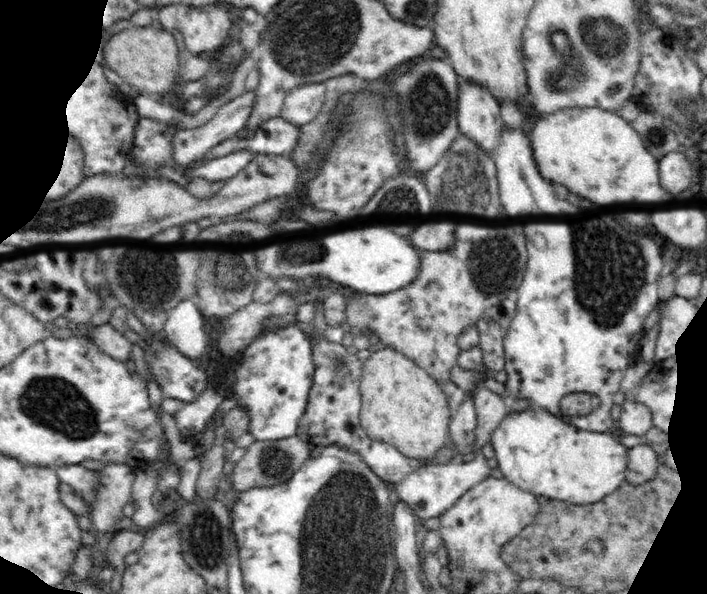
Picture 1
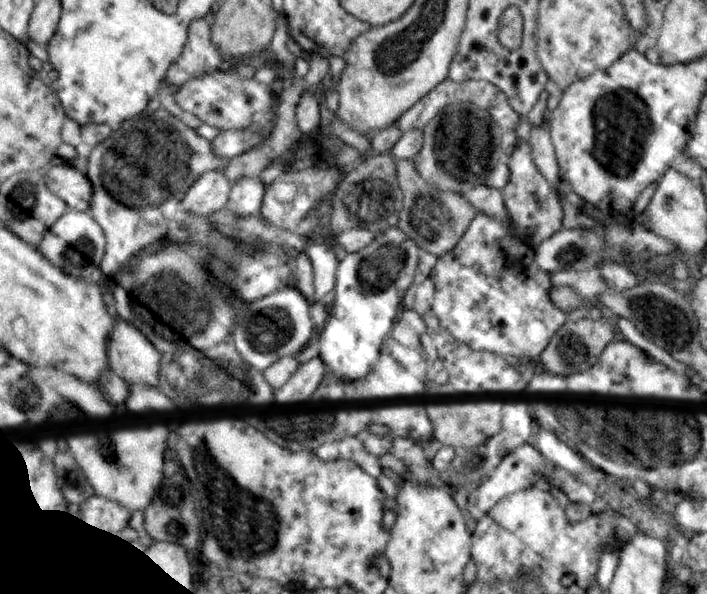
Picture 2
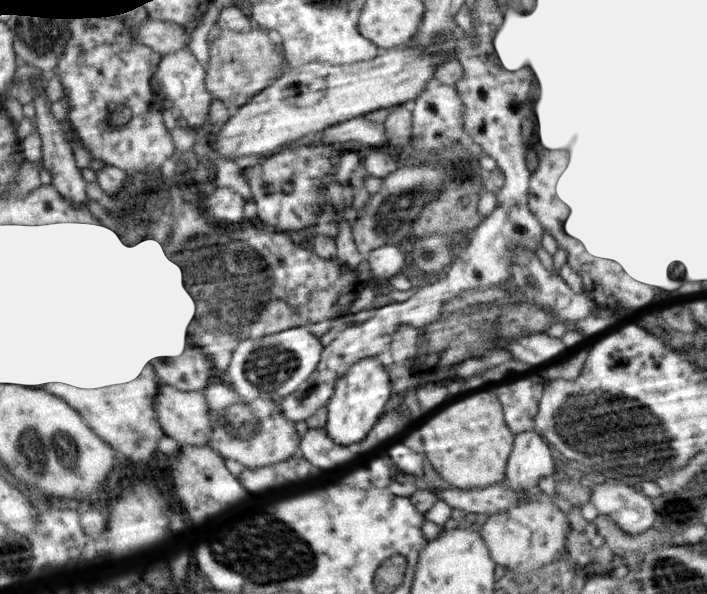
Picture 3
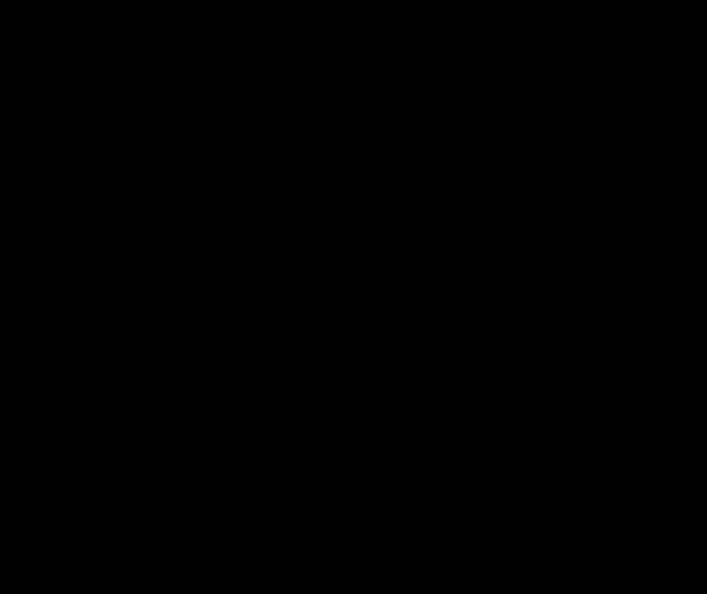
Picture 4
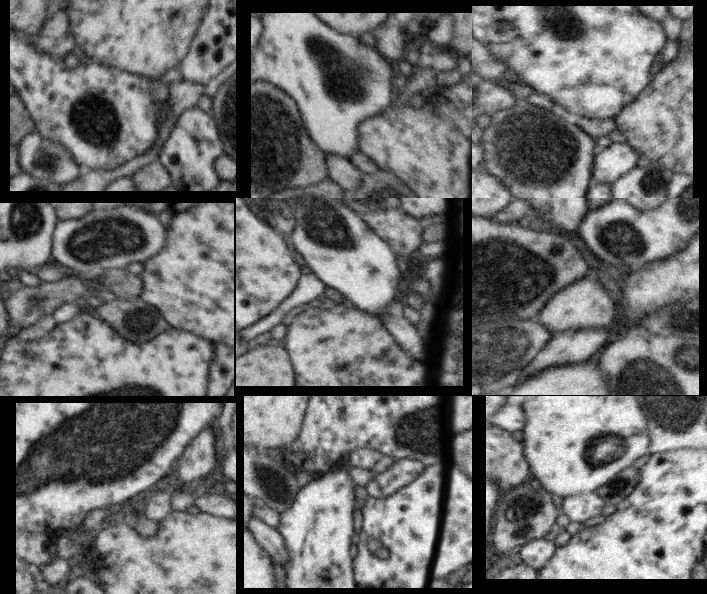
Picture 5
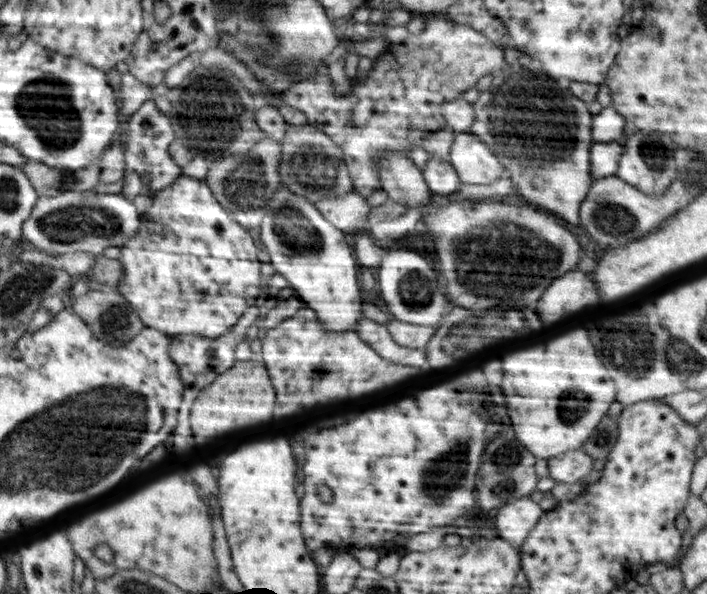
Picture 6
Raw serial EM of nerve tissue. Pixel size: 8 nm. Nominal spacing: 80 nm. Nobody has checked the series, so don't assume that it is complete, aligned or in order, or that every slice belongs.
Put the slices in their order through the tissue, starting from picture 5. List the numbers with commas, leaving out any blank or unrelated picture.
5, 6, 2, 1, 3

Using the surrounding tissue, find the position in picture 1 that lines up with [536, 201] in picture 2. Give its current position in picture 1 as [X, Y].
[160, 370]

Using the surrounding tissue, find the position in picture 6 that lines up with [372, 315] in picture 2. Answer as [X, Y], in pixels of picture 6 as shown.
[319, 288]

